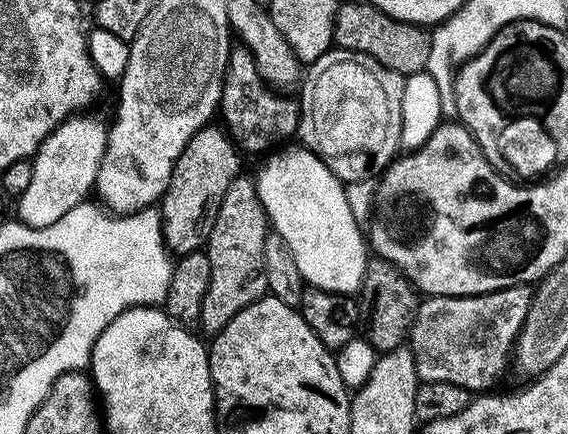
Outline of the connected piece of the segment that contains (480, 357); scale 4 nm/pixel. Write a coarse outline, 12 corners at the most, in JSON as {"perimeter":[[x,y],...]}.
{"perimeter":[[534,291],[429,296],[407,345],[421,382],[485,392]]}

